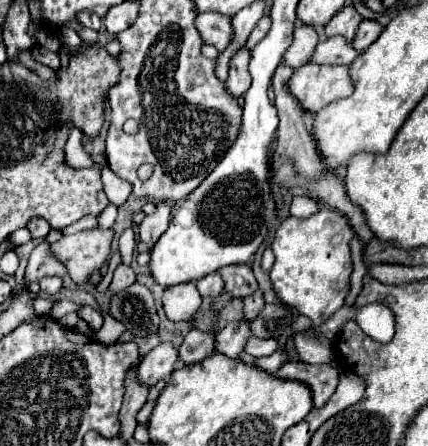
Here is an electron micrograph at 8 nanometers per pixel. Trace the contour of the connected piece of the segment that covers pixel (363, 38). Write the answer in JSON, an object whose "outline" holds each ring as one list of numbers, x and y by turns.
{"outline":[[364,19,356,31,356,37,354,37,354,47,362,53,366,47,370,47,378,35,382,33,382,25,378,21,372,21,372,19]]}

